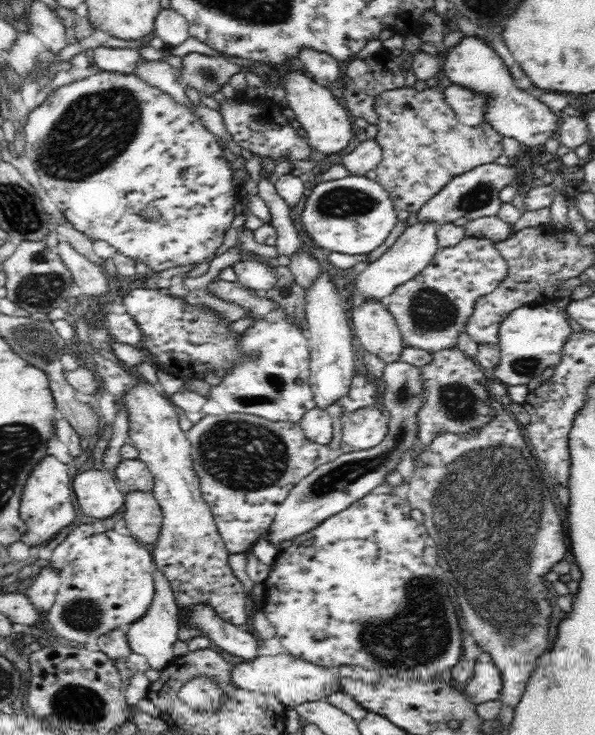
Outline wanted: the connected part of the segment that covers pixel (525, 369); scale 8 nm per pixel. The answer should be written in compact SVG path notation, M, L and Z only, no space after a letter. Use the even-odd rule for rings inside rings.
M552 303L519 306L500 324L497 345L498 362L491 368L489 377L508 385L528 384L534 376L560 360L560 347L572 329L565 315Z

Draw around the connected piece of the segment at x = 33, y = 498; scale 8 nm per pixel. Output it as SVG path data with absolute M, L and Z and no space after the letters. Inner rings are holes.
M52 454L42 458L34 470L30 472L22 502L20 502L20 518L26 526L26 532L22 534L22 542L29 546L36 546L40 542L46 542L60 532L64 526L68 526L74 520L74 506L72 506L72 488L68 480L68 465L61 462Z

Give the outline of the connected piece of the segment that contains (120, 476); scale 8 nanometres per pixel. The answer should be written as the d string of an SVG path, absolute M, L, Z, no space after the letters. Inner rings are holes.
M139 458L122 460L116 468L116 478L118 490L122 494L132 489L150 491L153 488L153 474Z

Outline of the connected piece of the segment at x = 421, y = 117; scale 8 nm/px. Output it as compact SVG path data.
M443 84L418 91L413 87L382 91L373 99L373 109L378 116L375 141L382 149L382 160L375 168L376 180L390 194L396 210L418 211L432 198L451 178L462 174L482 163L494 162L502 152L502 138L493 126L482 122L478 126L462 124L450 106L443 101L441 90Z

